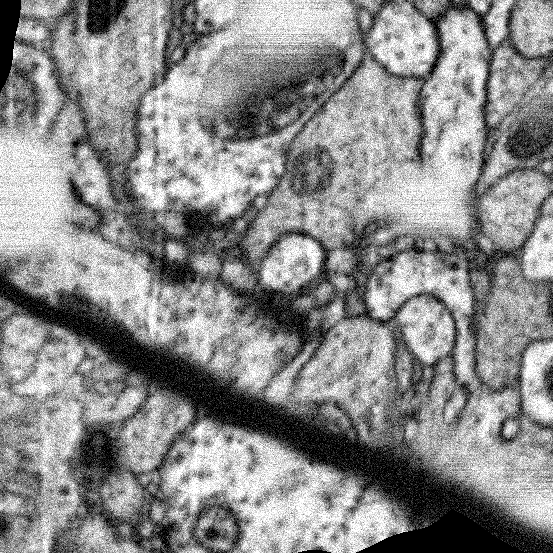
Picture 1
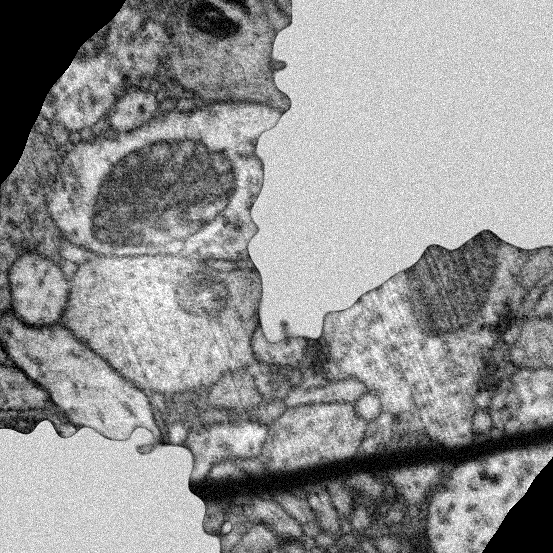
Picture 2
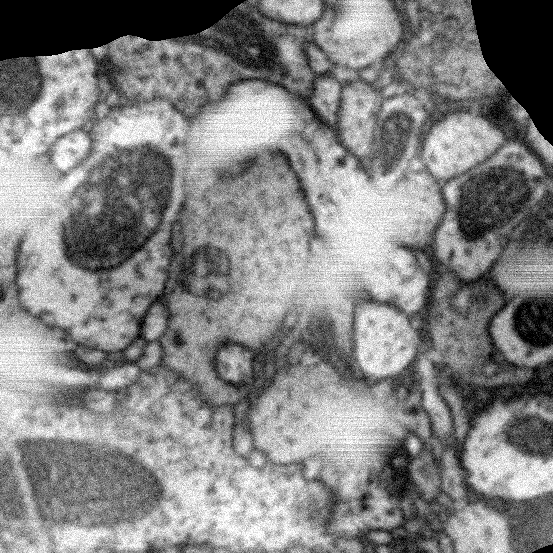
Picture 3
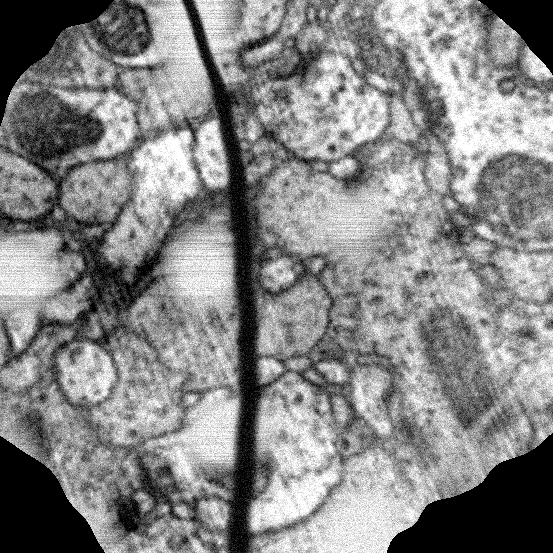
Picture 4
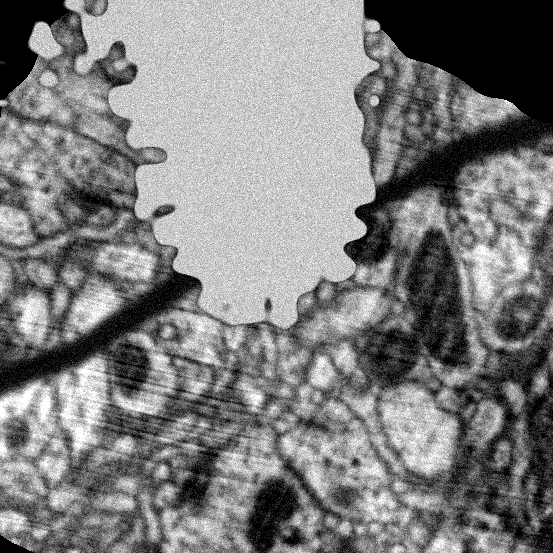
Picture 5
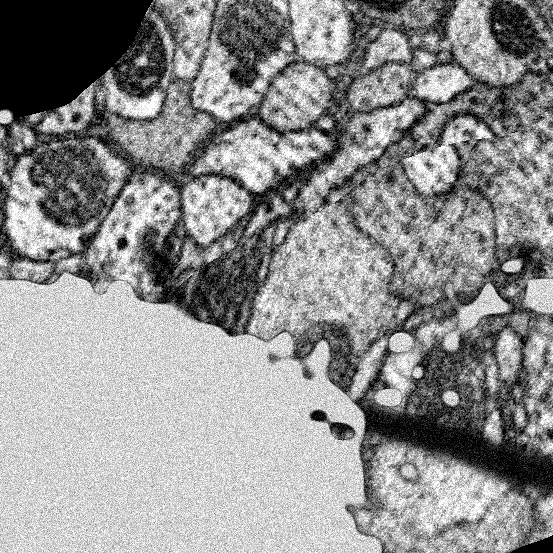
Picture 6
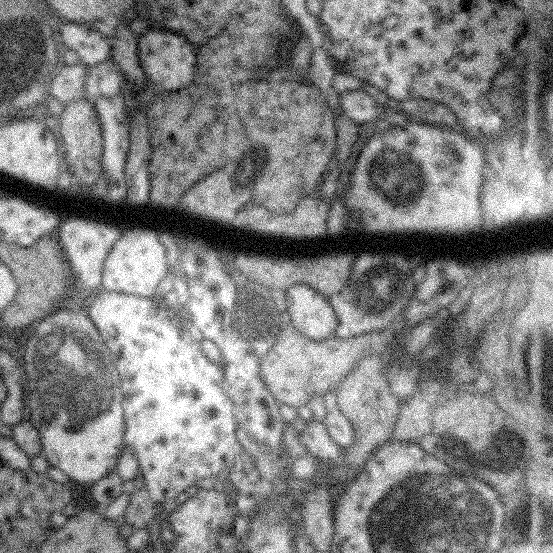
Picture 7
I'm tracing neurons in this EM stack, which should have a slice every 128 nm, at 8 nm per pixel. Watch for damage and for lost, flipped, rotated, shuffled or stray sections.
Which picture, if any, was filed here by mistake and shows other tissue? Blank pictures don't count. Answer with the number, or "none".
5

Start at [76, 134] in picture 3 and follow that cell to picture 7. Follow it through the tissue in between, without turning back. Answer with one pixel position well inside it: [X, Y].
[356, 106]

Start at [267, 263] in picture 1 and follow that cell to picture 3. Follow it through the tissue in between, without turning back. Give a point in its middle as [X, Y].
[235, 364]

